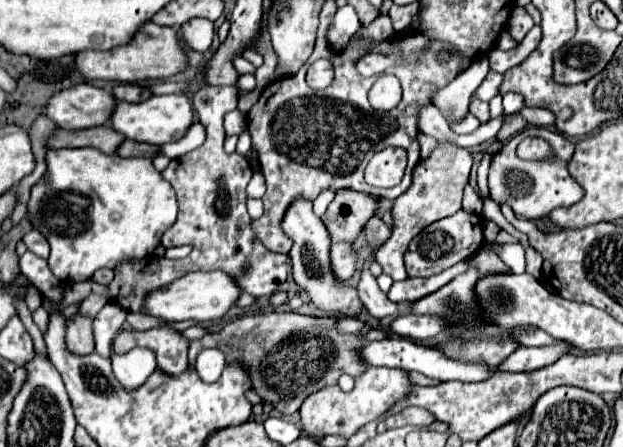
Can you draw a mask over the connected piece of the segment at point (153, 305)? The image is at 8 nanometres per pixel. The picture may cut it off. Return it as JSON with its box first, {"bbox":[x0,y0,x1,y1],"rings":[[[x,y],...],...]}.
{"bbox":[140,271,242,321],"rings":[[[194,271],[146,295],[144,307],[140,313],[158,317],[164,321],[186,321],[186,319],[214,321],[214,319],[220,319],[236,303],[240,293],[242,293],[240,287],[224,271],[208,271],[208,273]]]}

